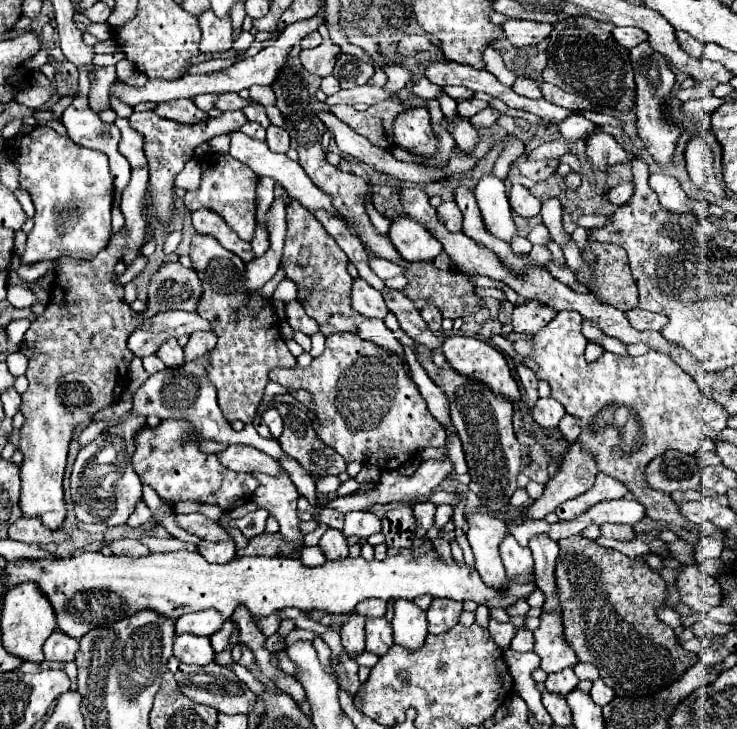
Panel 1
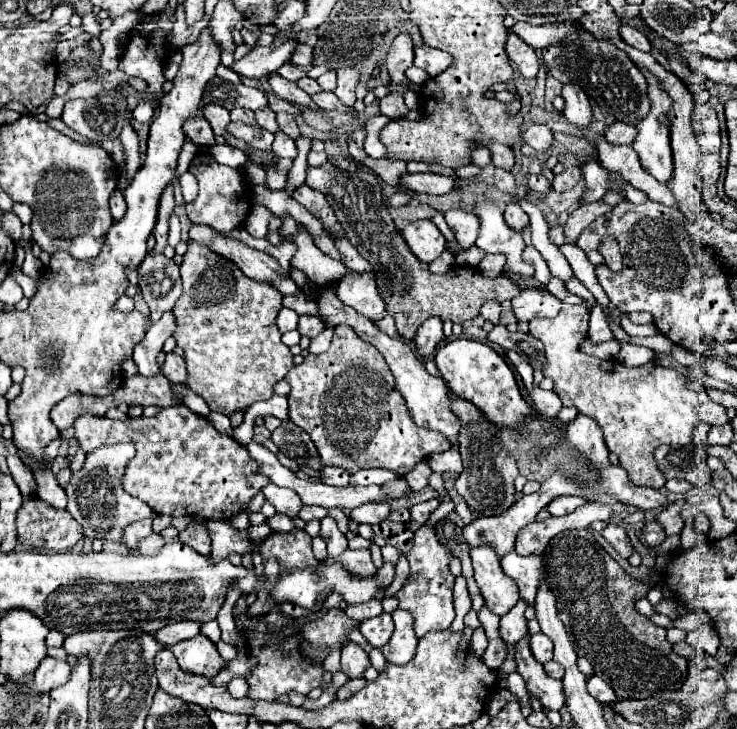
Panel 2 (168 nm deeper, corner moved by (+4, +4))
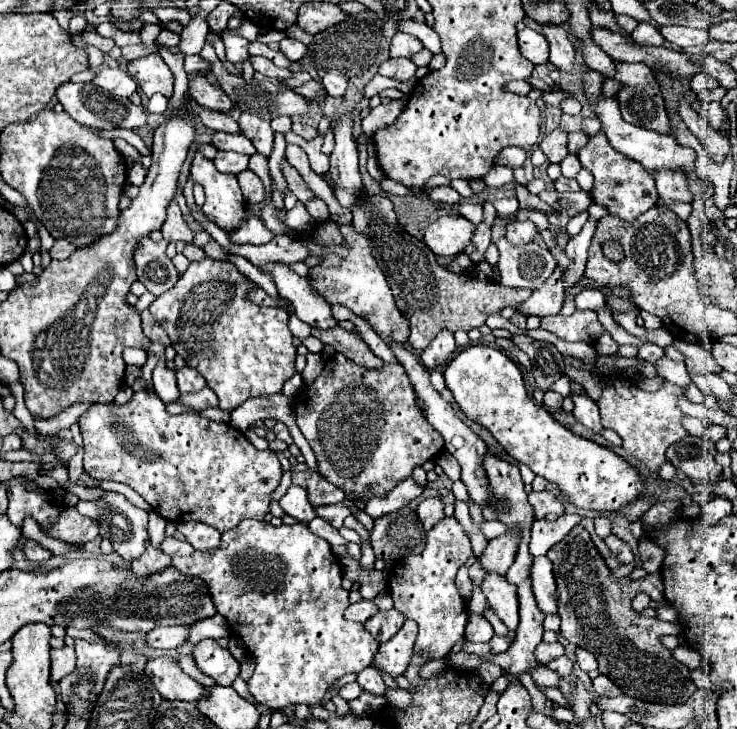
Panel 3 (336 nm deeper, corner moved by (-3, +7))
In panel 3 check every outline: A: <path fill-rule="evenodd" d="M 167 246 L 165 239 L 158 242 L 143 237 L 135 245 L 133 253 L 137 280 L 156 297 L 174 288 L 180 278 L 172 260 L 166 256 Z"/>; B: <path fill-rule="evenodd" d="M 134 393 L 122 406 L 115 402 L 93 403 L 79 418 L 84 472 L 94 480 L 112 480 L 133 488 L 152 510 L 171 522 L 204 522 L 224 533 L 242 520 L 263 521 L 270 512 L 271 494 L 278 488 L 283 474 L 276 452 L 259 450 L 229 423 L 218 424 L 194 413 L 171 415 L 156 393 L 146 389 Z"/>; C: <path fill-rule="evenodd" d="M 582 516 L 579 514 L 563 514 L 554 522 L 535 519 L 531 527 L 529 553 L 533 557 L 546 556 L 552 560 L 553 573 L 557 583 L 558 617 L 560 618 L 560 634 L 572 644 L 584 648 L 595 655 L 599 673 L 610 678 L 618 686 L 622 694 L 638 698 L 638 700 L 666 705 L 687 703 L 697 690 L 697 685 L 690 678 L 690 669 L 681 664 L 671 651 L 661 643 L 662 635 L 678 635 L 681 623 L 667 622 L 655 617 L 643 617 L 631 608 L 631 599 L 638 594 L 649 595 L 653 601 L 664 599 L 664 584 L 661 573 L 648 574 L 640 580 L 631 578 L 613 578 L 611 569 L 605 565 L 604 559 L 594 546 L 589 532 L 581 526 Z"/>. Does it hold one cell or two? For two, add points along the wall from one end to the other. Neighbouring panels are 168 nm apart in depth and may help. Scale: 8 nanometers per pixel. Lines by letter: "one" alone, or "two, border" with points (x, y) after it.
A: one
B: one
C: two, border (579, 524), (577, 523), (560, 541), (553, 545), (546, 552), (547, 554)

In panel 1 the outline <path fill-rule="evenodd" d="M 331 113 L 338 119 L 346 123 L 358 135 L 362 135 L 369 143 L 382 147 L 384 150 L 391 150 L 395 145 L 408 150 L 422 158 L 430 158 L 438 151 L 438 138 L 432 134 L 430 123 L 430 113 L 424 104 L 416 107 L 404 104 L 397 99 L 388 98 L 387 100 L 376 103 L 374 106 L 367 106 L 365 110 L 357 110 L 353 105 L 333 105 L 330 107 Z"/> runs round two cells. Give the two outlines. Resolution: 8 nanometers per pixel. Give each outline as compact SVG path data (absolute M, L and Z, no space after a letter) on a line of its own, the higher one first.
M388 98L374 106L367 106L363 111L346 104L333 105L330 111L372 145L391 150L395 147L394 119L396 115L409 107L410 105L404 104L398 98Z
M424 104L405 108L393 123L395 145L422 158L430 158L438 151L438 138L432 134L430 113Z

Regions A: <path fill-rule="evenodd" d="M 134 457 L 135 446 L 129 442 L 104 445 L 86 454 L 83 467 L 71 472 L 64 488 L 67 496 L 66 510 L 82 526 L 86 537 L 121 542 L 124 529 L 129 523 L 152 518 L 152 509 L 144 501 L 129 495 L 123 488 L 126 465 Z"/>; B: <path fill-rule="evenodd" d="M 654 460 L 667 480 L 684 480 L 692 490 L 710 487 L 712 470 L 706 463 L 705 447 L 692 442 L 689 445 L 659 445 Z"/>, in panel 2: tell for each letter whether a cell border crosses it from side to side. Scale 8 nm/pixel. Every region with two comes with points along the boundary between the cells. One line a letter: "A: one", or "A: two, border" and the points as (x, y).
A: one
B: one

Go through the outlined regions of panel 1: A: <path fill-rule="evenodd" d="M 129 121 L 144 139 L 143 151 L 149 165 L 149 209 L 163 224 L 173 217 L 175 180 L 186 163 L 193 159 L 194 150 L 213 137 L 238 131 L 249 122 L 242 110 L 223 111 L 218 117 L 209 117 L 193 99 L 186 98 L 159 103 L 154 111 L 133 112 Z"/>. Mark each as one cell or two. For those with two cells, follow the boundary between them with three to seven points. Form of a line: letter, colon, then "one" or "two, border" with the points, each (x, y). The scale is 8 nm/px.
A: two, border (155, 109), (155, 112), (163, 118), (170, 118), (183, 124), (193, 124), (209, 118)

